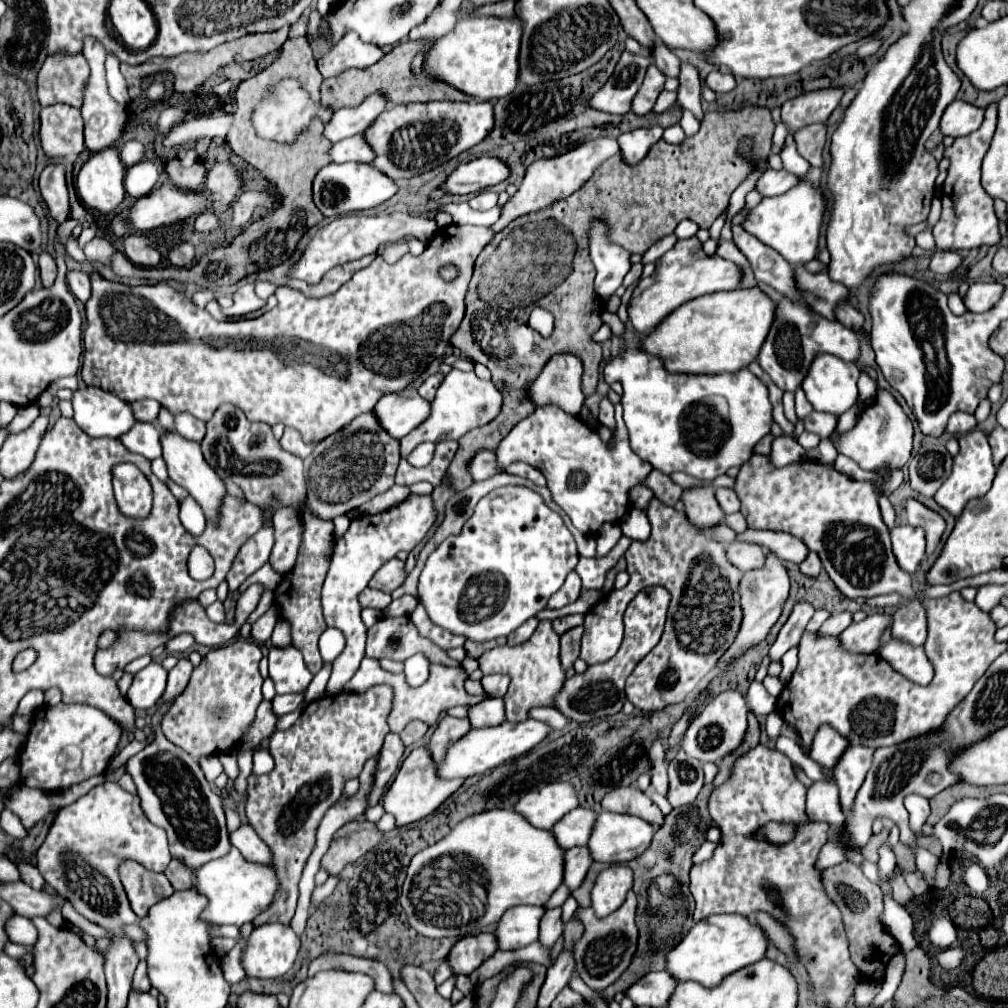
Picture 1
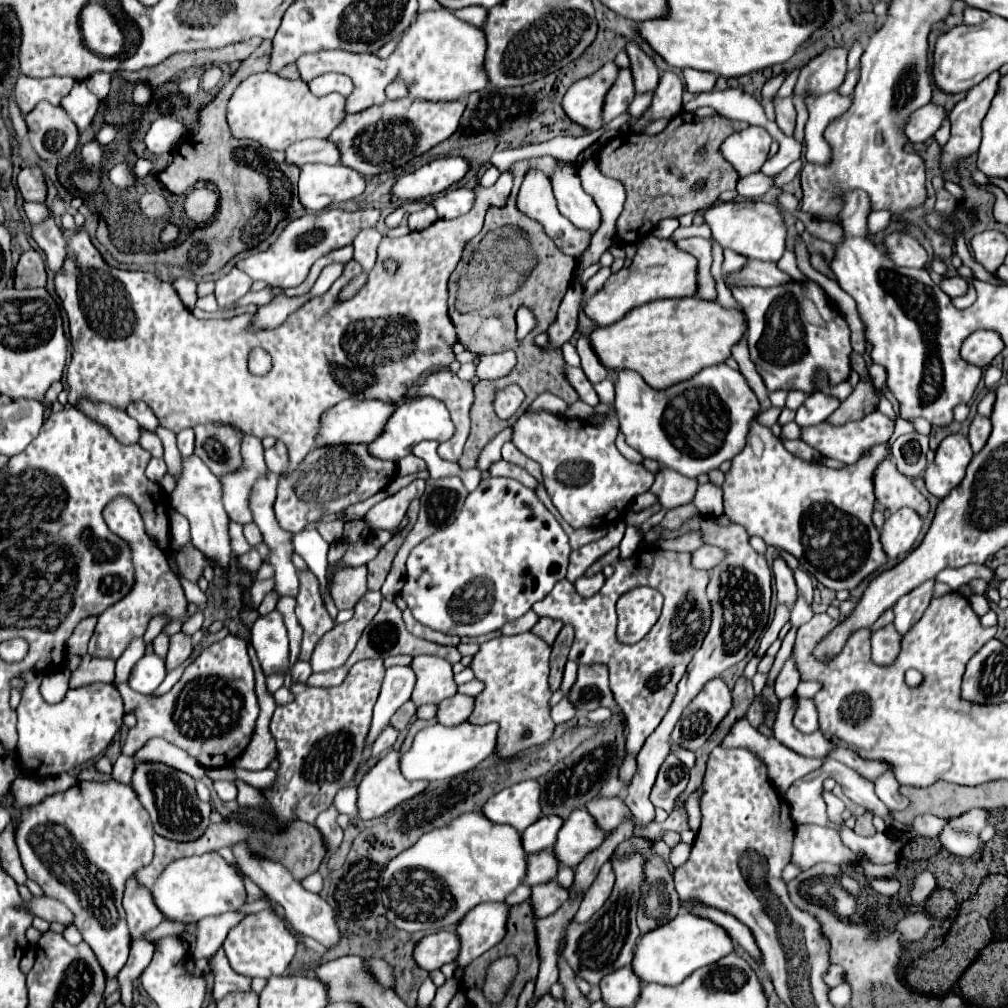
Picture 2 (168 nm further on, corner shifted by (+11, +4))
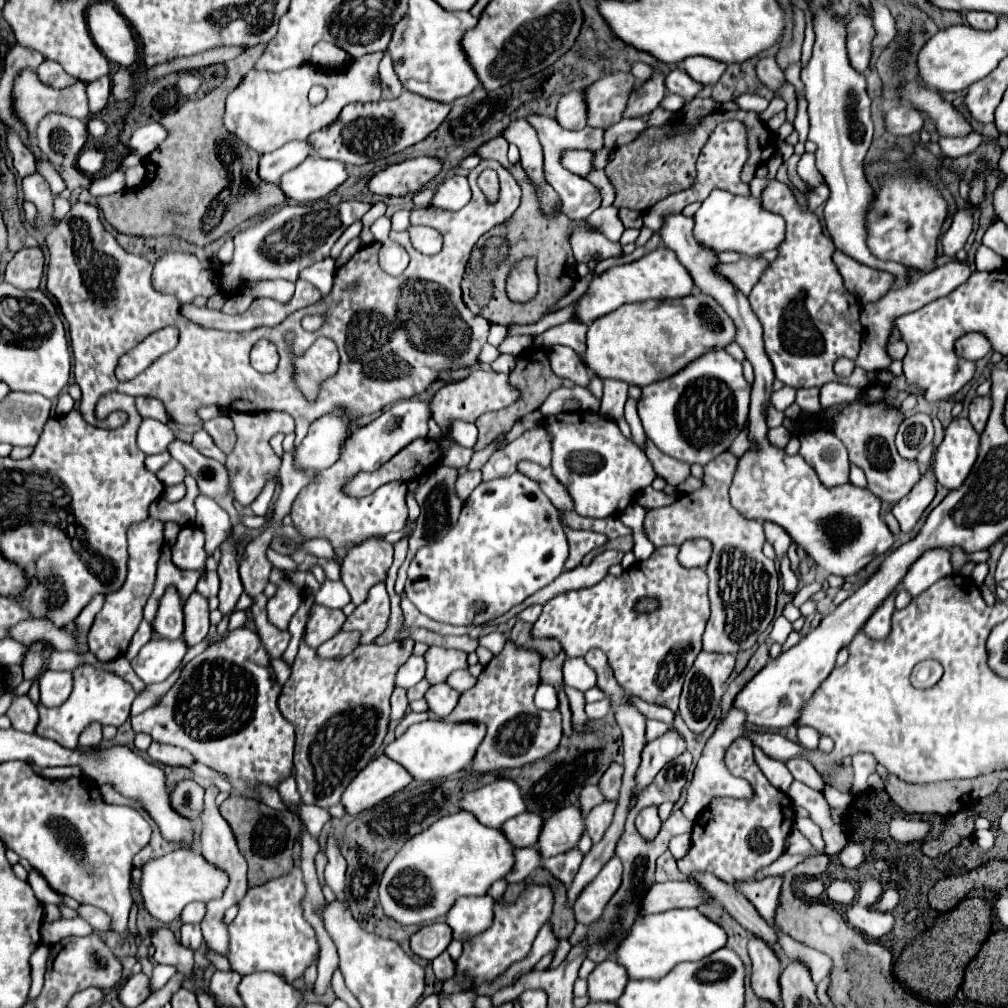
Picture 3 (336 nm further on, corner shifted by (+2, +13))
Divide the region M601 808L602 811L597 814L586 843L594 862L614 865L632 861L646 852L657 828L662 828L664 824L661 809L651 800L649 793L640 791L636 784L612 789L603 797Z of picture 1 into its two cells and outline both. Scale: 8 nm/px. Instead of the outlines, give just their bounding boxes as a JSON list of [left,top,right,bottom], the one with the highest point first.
[[601,784,664,828],[586,810,657,865]]

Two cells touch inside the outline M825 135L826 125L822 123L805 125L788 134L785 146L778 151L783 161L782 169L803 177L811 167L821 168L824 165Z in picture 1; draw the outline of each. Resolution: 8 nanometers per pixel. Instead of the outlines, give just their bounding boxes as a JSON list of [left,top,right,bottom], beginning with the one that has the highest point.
[[792,123,826,168],[778,134,811,177]]

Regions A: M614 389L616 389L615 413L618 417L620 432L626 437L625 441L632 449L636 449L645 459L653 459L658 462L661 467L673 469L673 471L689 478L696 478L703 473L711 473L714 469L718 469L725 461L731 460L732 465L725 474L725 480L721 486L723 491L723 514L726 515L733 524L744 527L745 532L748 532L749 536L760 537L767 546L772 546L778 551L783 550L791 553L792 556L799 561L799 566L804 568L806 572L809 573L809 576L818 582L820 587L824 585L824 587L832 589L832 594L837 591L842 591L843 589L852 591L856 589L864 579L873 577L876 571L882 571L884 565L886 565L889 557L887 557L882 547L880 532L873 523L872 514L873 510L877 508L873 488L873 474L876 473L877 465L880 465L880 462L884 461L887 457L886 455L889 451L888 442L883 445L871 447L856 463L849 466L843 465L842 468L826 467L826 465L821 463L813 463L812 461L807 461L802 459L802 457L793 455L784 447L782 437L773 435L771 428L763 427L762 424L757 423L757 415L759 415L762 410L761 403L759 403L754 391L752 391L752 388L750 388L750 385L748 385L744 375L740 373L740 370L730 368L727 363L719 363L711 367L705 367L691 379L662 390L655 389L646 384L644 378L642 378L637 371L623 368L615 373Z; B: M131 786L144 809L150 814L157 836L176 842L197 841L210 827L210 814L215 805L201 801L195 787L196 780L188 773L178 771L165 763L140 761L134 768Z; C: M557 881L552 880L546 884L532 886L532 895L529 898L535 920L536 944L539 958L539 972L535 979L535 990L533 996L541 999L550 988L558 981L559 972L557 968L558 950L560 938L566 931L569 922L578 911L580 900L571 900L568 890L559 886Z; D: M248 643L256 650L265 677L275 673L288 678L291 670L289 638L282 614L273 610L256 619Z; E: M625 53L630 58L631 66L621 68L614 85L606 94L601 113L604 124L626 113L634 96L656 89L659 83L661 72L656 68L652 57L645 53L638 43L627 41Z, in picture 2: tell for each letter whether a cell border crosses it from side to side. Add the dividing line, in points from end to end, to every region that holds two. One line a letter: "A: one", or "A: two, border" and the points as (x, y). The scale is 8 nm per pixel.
A: two, border (756, 420), (749, 427), (743, 448), (731, 460)
B: one
C: two, border (569, 899), (548, 916), (535, 920)
D: one
E: two, border (631, 66), (630, 70), (636, 94)

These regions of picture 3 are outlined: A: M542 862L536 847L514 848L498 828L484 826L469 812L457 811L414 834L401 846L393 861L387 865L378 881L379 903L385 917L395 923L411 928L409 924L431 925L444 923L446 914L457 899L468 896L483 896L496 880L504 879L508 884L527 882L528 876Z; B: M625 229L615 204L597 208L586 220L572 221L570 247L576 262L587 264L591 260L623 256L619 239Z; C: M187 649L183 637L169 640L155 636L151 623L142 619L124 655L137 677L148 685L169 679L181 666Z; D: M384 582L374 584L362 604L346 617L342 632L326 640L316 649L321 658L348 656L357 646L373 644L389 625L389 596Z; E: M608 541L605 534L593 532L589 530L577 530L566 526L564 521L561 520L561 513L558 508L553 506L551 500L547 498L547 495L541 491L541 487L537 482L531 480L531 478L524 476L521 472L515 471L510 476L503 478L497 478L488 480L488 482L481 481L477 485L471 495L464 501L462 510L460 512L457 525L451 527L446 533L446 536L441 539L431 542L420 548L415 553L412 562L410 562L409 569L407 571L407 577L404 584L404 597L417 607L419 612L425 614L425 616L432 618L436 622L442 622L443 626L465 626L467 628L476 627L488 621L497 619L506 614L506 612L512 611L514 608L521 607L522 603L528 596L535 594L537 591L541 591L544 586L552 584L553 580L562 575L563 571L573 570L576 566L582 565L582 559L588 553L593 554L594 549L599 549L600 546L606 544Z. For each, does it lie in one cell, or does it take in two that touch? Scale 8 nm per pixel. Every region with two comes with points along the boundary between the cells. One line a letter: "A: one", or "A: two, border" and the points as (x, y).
A: two, border (514, 848), (512, 850), (514, 860), (512, 868), (504, 878)
B: two, border (585, 220), (594, 230), (597, 229), (612, 241), (618, 242)
C: two, border (154, 636), (141, 648), (130, 661)
D: two, border (342, 631), (356, 629), (361, 634), (360, 644)
E: two, border (561, 520), (560, 523), (568, 548), (563, 564), (564, 570)

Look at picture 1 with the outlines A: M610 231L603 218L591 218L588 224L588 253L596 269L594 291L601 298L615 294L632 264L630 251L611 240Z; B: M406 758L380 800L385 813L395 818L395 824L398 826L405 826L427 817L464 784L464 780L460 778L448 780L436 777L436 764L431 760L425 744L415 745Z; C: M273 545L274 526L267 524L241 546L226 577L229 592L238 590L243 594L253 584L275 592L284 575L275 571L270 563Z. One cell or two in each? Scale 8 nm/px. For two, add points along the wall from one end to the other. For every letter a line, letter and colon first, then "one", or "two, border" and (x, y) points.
A: one
B: one
C: two, border (269, 562), (265, 562), (255, 570), (238, 589)

